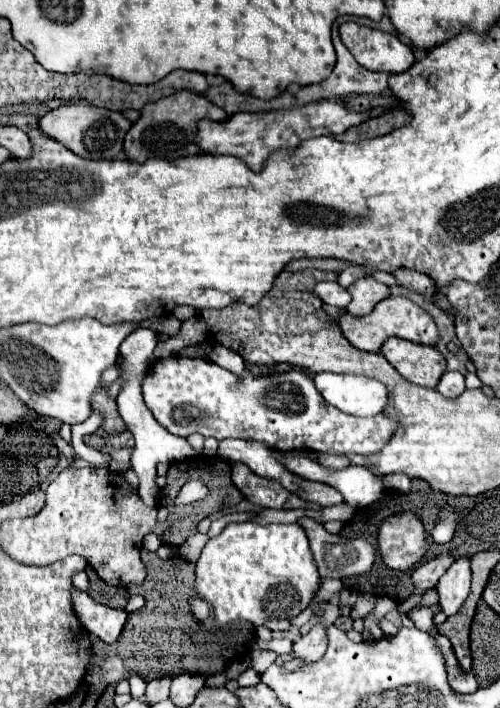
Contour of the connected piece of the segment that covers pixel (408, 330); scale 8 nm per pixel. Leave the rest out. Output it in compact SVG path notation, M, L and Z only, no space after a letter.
M388 297L380 301L370 315L364 315L364 317L354 317L350 313L344 313L338 319L338 325L342 329L342 335L350 341L350 345L368 353L378 353L382 343L388 337L400 337L400 339L408 339L408 341L424 343L424 345L438 343L438 329L436 329L434 319L406 297Z

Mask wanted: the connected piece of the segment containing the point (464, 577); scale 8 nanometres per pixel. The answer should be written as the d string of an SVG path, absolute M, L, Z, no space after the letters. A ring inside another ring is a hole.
M458 557L446 571L446 579L442 577L436 585L439 604L447 615L456 615L462 603L470 594L471 587L470 557Z

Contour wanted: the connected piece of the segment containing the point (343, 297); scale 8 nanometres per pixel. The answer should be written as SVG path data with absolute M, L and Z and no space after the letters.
M330 281L318 283L316 289L314 289L314 293L316 293L324 303L334 305L334 307L338 307L338 309L344 309L344 307L350 303L350 293L348 293L344 287L340 287L336 281L334 281L334 283L330 283Z

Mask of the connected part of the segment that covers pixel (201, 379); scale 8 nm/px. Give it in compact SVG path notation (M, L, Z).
M172 355L172 357L152 363L142 383L142 393L146 399L146 407L152 411L154 419L166 431L178 437L200 433L204 437L214 437L218 441L220 439L260 441L274 451L314 451L314 453L326 453L326 455L346 455L346 453L372 455L372 453L378 453L396 431L396 421L388 417L386 413L378 413L374 417L364 419L364 417L346 415L338 411L336 407L328 405L318 393L318 389L314 387L312 377L302 369L290 369L286 373L254 377L250 369L246 367L246 373L242 377L236 377L234 373L218 367L212 361L200 359L200 357L190 359L182 355Z

